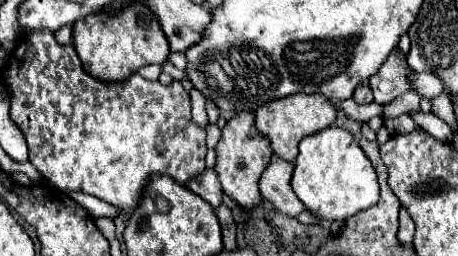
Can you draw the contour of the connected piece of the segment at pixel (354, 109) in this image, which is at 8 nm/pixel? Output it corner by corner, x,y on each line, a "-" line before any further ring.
349,98
349,100
337,102
337,108
343,110
349,120
355,120
355,122
369,122
373,116
381,116
381,104
377,104
377,102
361,106

